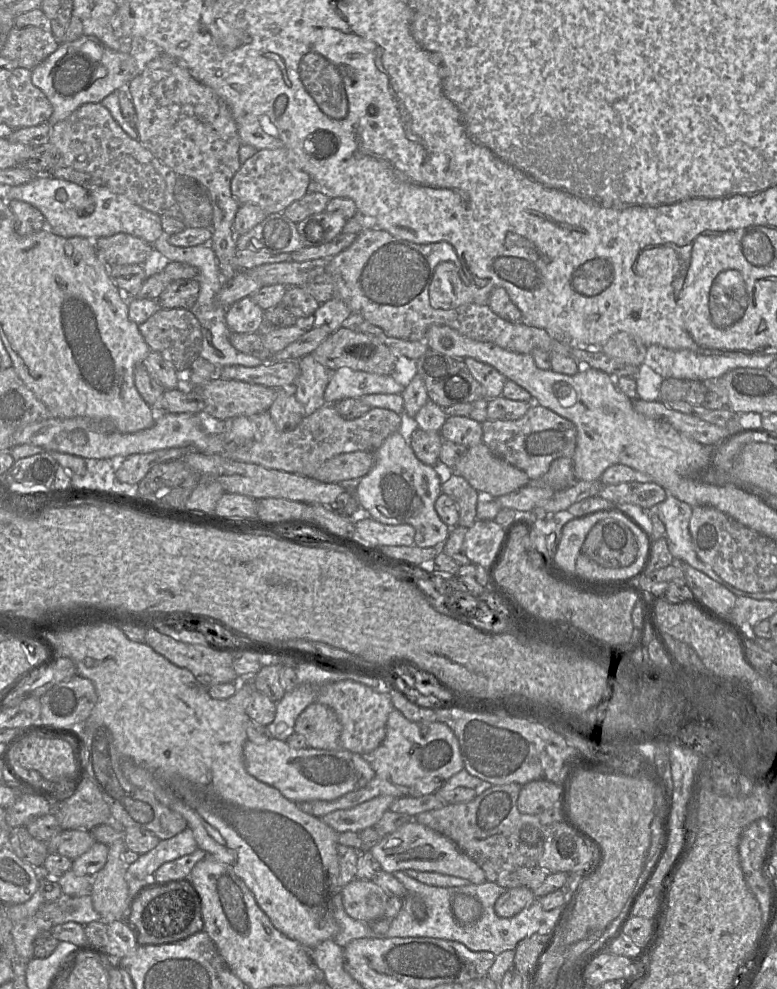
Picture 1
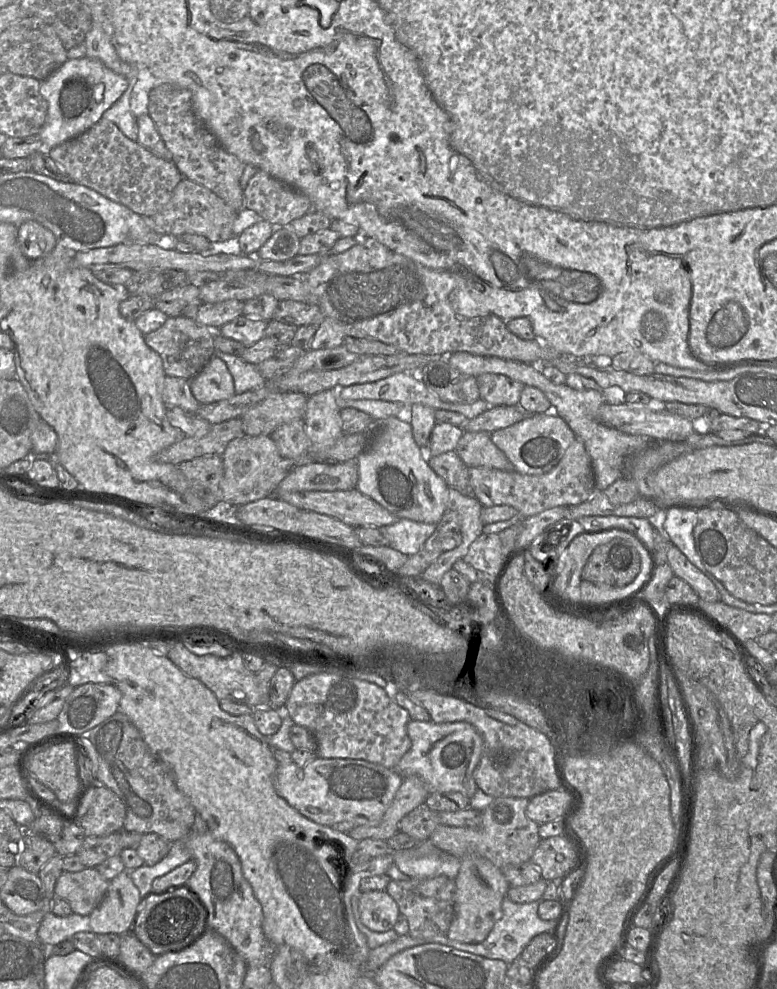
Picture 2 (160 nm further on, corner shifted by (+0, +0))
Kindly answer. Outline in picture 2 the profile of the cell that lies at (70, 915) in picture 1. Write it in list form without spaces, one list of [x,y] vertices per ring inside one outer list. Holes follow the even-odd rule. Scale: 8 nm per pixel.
[[[49,912],[39,926],[38,938],[44,944],[56,945],[70,940],[76,933],[87,931],[90,931],[89,916],[72,913],[69,916],[60,917]]]

